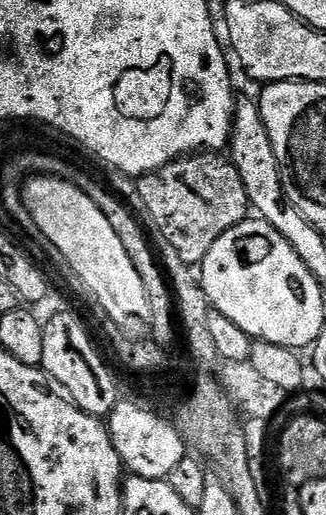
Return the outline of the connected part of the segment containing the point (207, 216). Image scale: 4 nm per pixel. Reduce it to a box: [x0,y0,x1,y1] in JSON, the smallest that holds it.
[136,152,252,264]

